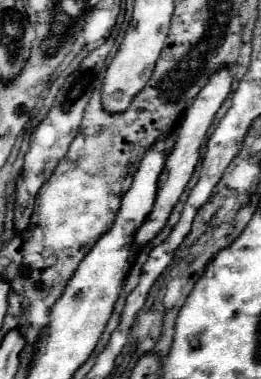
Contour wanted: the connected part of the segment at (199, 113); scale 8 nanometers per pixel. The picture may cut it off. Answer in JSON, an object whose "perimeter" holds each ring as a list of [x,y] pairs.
{"perimeter":[[[221,65],[215,73],[211,73],[207,85],[201,89],[199,97],[195,97],[191,109],[187,109],[187,113],[183,115],[181,123],[179,123],[179,135],[177,135],[177,141],[175,141],[175,147],[171,151],[171,155],[167,157],[167,163],[165,163],[165,169],[159,177],[159,191],[157,191],[157,199],[155,199],[155,205],[151,209],[151,213],[147,215],[147,221],[139,227],[137,235],[135,235],[135,247],[141,247],[145,245],[147,241],[151,241],[159,231],[161,227],[165,225],[169,213],[173,211],[175,203],[179,201],[185,185],[189,183],[189,177],[193,175],[193,169],[199,161],[199,149],[207,137],[207,131],[209,131],[209,125],[213,123],[213,117],[215,113],[219,111],[219,107],[223,105],[225,97],[229,95],[231,91],[231,83],[233,83],[233,73],[231,73],[231,67],[229,65]]]}

